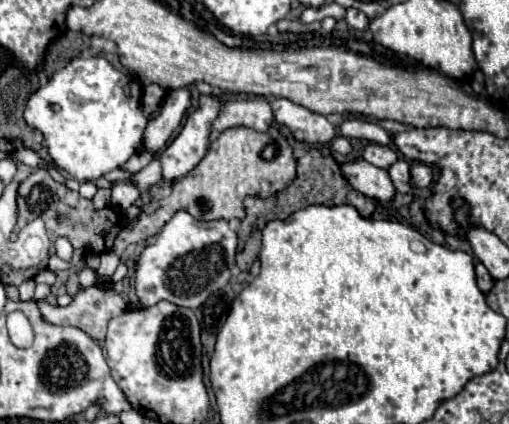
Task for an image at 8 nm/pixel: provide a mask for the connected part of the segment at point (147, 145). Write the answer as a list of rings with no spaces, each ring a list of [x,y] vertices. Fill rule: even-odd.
[[[174,89],[170,91],[162,105],[160,111],[154,119],[148,121],[146,131],[144,131],[144,141],[142,141],[142,151],[158,153],[166,147],[168,139],[172,133],[182,125],[182,119],[186,111],[192,105],[192,93],[190,89]]]

